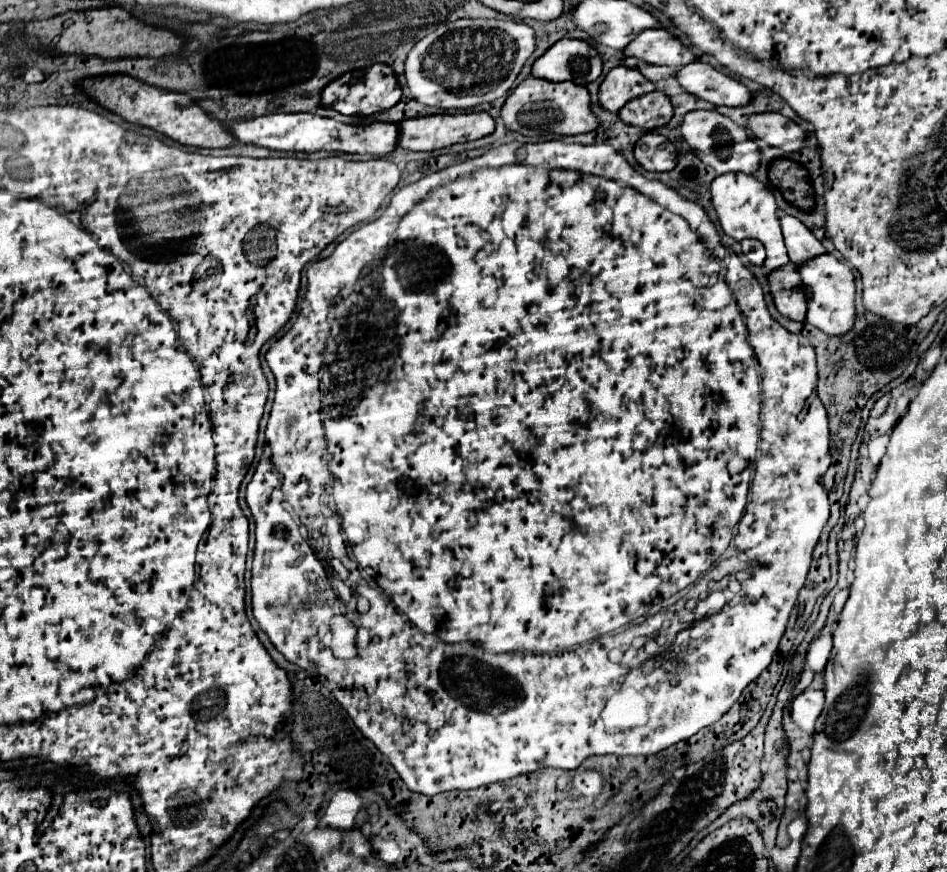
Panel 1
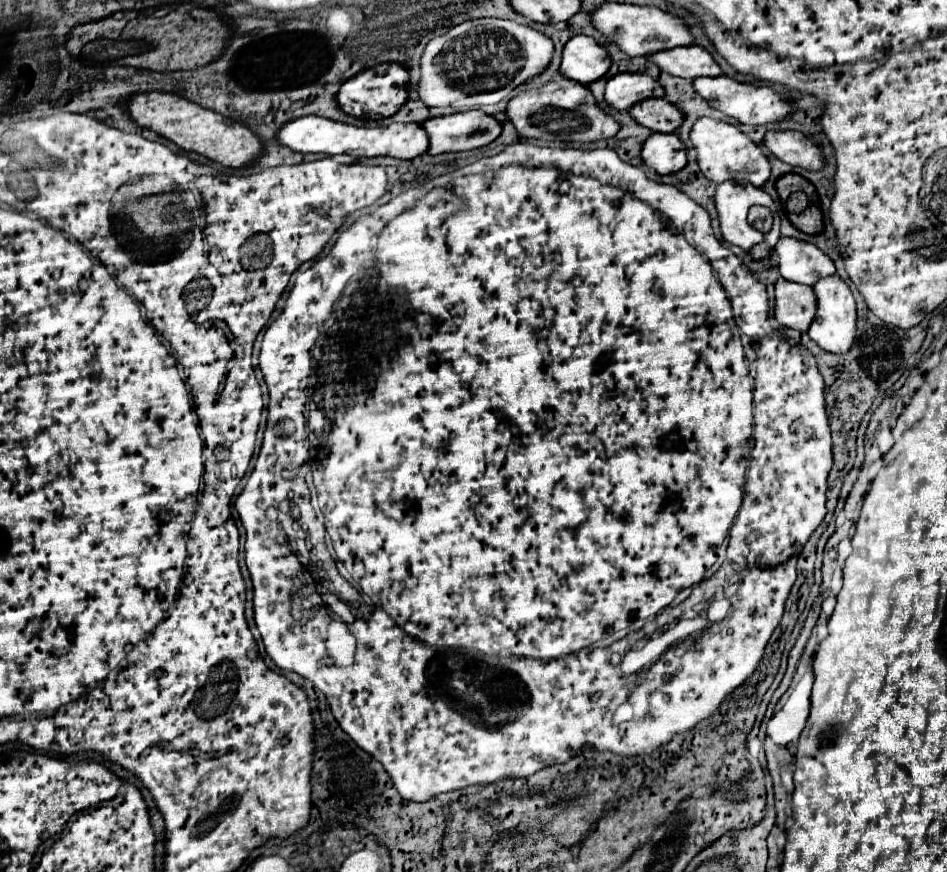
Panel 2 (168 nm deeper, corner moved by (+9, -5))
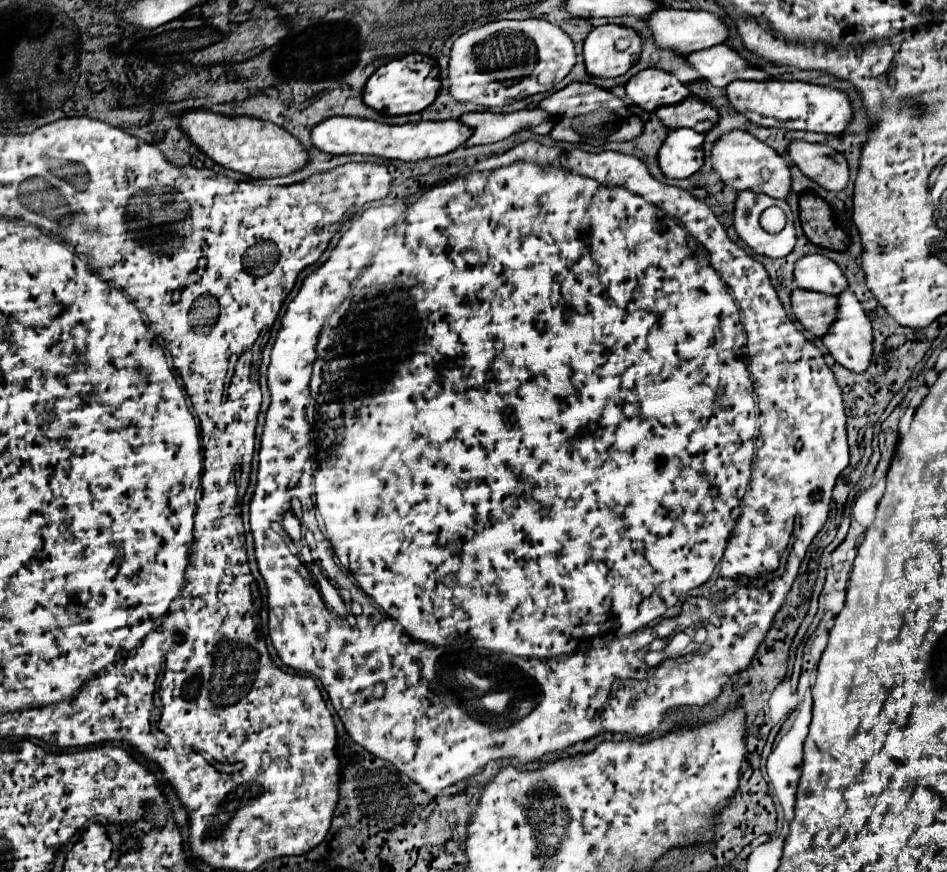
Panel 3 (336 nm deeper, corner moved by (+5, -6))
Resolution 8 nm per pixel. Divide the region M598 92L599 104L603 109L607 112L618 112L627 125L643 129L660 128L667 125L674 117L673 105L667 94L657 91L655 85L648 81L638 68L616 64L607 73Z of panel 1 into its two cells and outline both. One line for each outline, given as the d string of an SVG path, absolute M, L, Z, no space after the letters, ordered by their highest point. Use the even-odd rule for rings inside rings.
M616 64L599 87L599 104L607 112L619 112L629 101L656 91L638 68Z
M656 90L629 101L618 115L627 125L651 129L667 125L674 117L674 109L667 94Z

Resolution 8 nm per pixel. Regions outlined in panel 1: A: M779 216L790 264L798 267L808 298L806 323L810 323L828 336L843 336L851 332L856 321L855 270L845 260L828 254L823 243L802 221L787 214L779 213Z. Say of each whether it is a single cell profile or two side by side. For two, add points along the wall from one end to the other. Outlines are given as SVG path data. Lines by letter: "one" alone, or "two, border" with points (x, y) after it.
A: two, border (827, 254), (823, 253), (815, 256), (798, 268)

